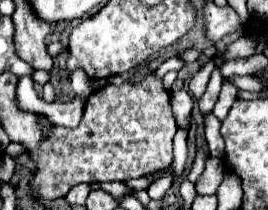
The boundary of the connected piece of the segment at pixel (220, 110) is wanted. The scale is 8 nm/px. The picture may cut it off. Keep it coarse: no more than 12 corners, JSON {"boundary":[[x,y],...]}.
{"boundary":[[222,82],[214,114],[218,120],[228,114],[238,94],[236,84]]}

